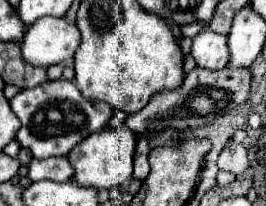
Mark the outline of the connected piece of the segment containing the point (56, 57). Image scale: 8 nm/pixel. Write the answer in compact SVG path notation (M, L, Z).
M42 17L30 25L22 39L22 55L30 65L50 67L72 59L80 45L80 31L64 17Z

